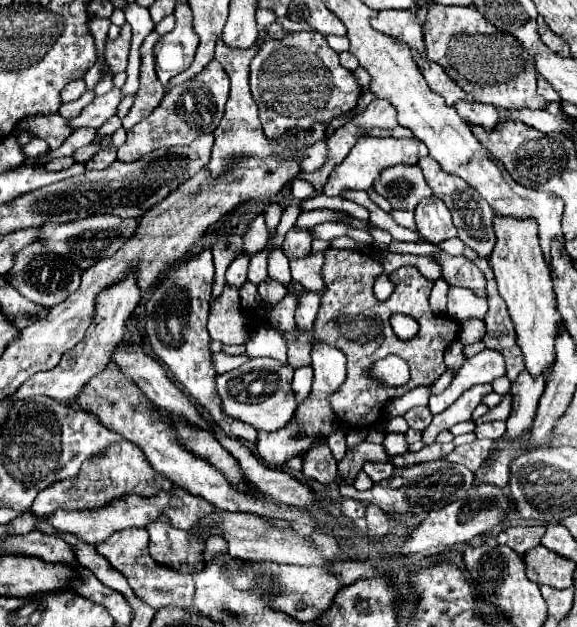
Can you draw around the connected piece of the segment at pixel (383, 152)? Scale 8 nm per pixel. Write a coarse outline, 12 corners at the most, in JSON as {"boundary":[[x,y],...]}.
{"boundary":[[361,137],[325,195],[373,187],[391,165],[429,155],[417,139]]}

